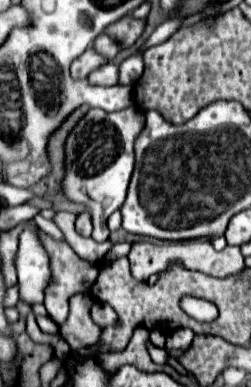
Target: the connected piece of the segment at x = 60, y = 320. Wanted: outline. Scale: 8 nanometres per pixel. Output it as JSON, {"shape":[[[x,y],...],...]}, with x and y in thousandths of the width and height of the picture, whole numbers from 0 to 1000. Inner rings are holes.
{"shape":[[[159,599],[159,610],[175,641],[199,656],[199,682],[207,682],[207,734],[191,739],[175,786],[191,817],[231,842],[247,842],[279,811],[271,791],[279,765],[311,755],[351,755],[351,744],[375,734],[390,713],[390,687],[319,672],[263,625],[223,625],[191,615],[175,599]]]}

